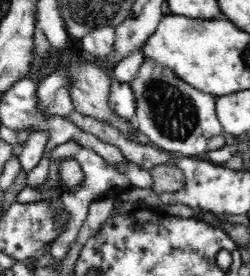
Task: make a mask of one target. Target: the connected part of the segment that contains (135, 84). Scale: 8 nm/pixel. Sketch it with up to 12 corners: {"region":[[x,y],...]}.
{"region":[[145,57],[129,85],[154,147],[196,158],[222,134],[215,97]]}

